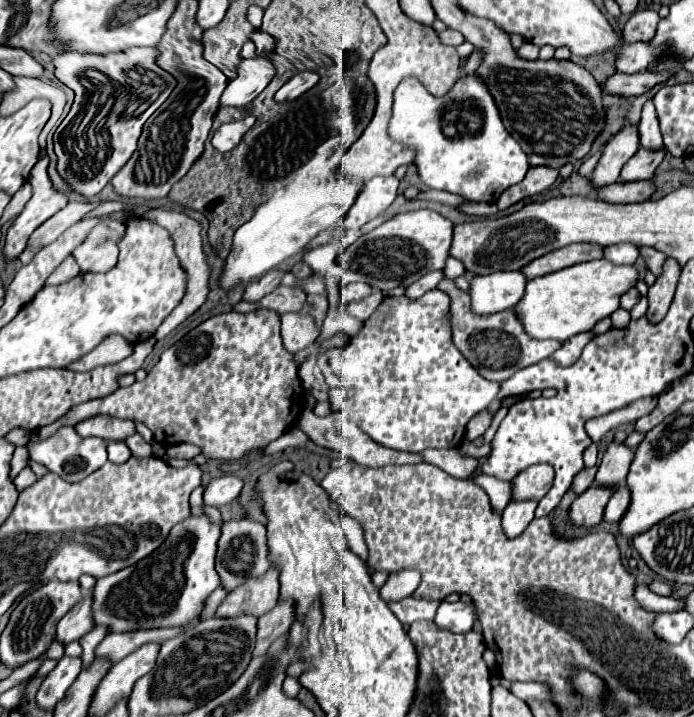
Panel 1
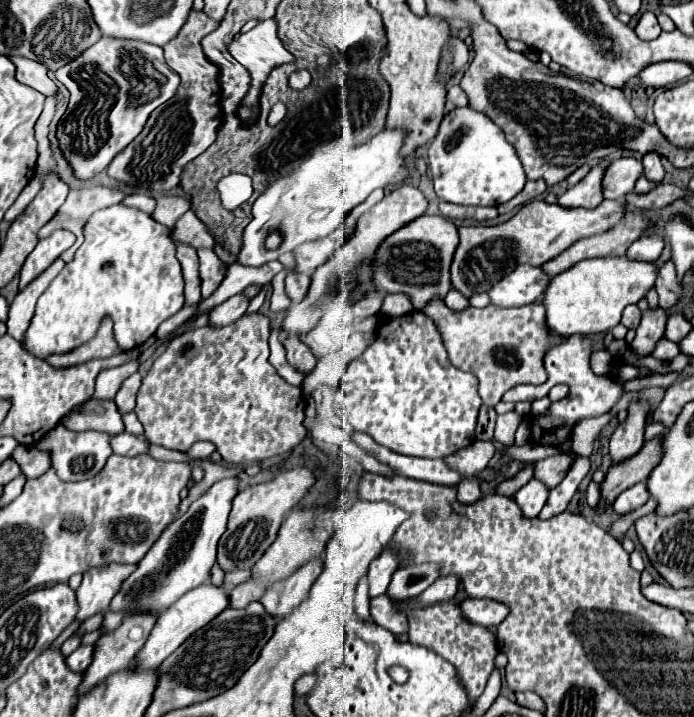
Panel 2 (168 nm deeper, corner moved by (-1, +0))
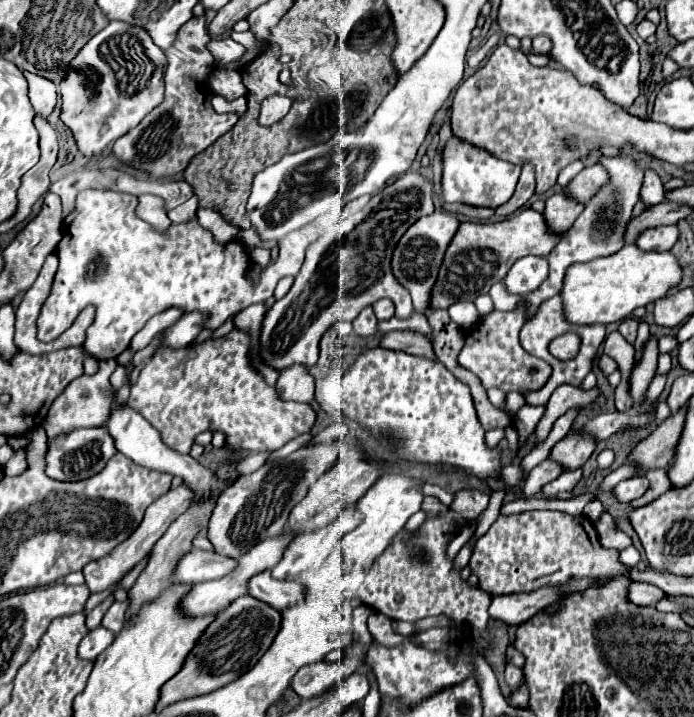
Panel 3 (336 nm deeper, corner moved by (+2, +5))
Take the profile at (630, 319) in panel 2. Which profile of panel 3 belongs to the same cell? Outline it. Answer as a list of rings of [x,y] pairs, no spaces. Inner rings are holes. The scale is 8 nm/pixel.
[[[626,318],[626,320],[620,322],[618,330],[620,330],[620,334],[622,334],[630,344],[634,344],[634,340],[636,340],[636,330],[638,330],[638,320]]]

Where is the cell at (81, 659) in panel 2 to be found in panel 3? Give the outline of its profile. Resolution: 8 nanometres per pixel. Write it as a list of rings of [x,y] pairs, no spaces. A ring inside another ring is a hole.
[[[98,626],[96,630],[88,632],[88,634],[82,638],[82,642],[80,642],[80,646],[78,646],[78,658],[82,658],[82,660],[96,660],[96,656],[98,656],[100,652],[104,652],[104,650],[114,642],[114,638],[116,638],[116,636],[114,636],[110,630]]]

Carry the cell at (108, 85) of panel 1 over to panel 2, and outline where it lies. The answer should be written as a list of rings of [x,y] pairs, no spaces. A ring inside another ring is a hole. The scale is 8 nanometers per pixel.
[[[101,37],[83,55],[57,69],[55,77],[71,93],[57,137],[77,179],[91,179],[107,169],[113,157],[139,135],[151,111],[169,101],[179,87],[179,75],[165,63],[161,47],[113,37]]]

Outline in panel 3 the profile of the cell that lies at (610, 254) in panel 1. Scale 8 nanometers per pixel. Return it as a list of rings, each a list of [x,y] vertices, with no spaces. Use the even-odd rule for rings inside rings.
[[[658,226],[658,228],[644,230],[636,238],[636,246],[640,250],[664,252],[664,250],[670,250],[676,240],[678,240],[678,228],[676,226]]]

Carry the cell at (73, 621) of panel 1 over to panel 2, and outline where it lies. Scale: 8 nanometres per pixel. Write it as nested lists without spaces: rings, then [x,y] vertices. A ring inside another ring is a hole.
[[[109,563],[105,567],[89,569],[83,573],[83,583],[77,589],[79,613],[77,619],[85,621],[99,611],[107,611],[113,595],[121,589],[121,583],[133,573],[133,565]]]

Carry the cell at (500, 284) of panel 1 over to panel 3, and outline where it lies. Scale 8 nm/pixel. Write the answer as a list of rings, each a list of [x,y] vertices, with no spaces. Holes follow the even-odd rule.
[[[524,256],[514,262],[506,278],[502,280],[506,292],[516,296],[526,296],[534,292],[548,278],[548,262],[540,256]]]

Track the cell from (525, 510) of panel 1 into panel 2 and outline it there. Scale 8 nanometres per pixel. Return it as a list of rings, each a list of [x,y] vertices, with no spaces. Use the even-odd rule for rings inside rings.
[[[531,479],[527,485],[523,485],[517,493],[515,493],[515,501],[521,507],[523,515],[533,519],[539,515],[539,511],[543,509],[545,501],[547,501],[549,489],[545,487],[545,483],[541,483],[539,479]]]

